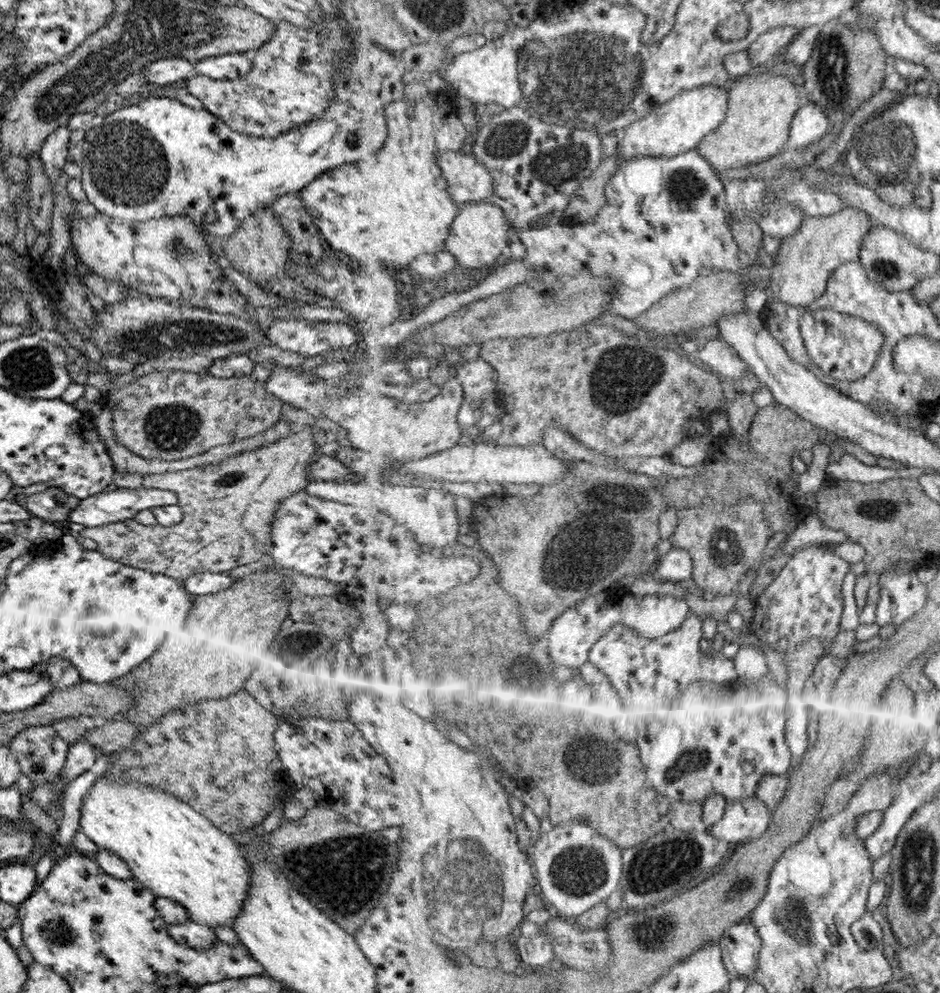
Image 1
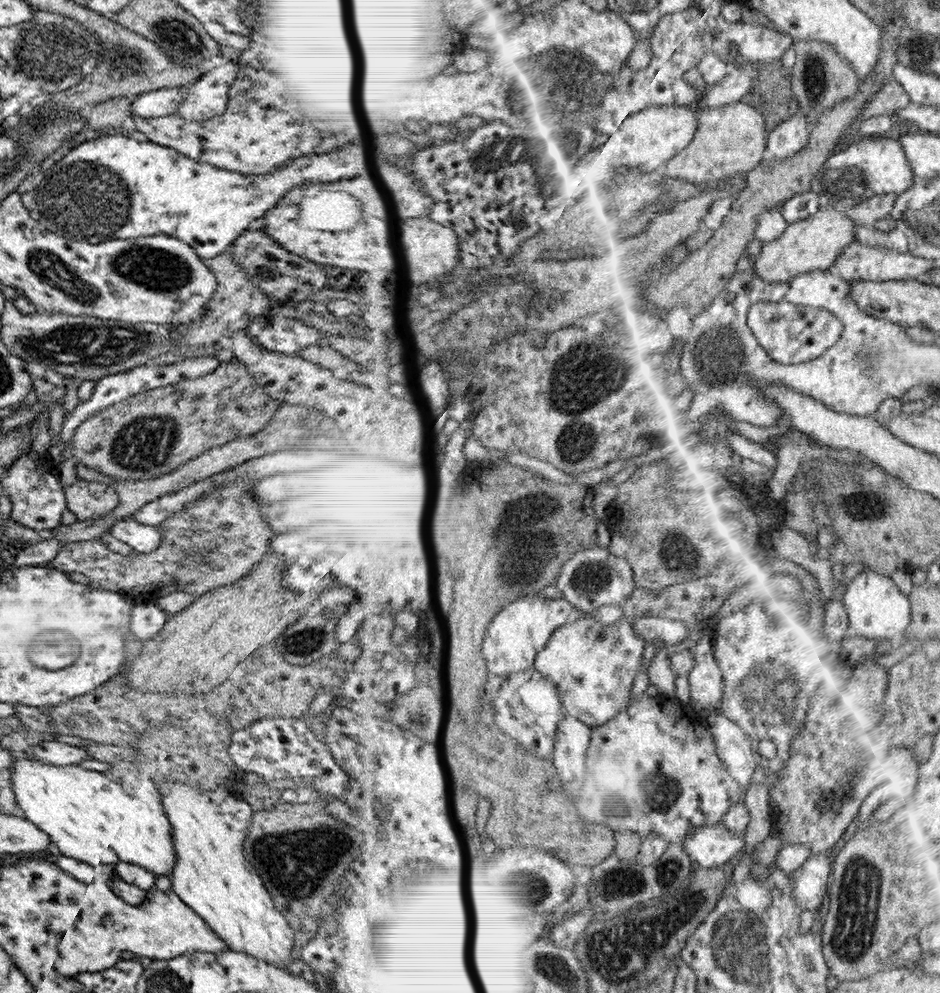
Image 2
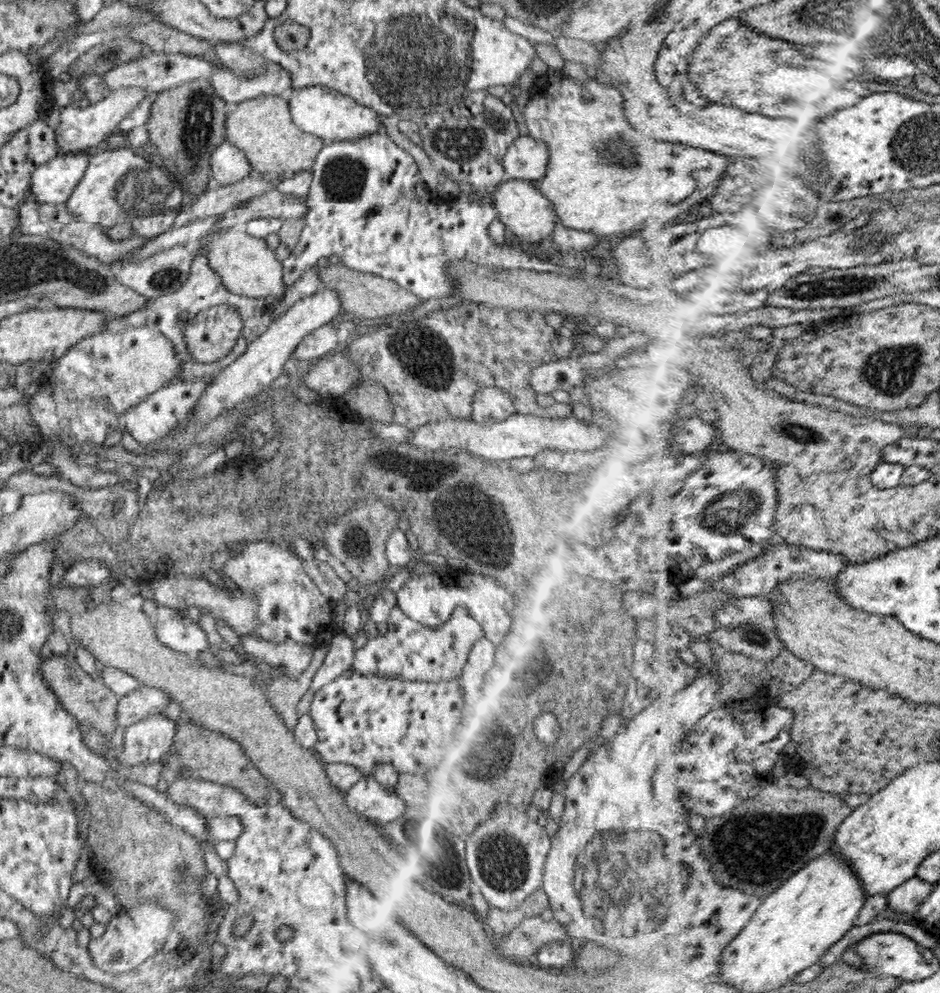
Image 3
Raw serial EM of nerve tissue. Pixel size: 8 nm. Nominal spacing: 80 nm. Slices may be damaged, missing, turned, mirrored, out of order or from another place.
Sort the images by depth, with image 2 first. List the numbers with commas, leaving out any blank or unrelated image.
2, 1, 3

